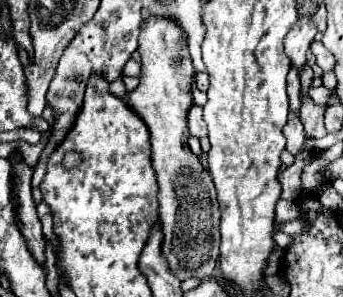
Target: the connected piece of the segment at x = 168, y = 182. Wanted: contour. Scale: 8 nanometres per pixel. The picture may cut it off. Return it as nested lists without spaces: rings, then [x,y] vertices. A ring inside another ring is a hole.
[[[150,16],[140,30],[138,52],[142,56],[142,76],[136,90],[126,98],[136,114],[144,118],[152,142],[152,168],[158,178],[158,202],[162,218],[162,256],[170,272],[180,278],[206,280],[212,276],[220,248],[220,210],[210,174],[188,148],[186,112],[192,106],[192,60],[182,30],[168,18]]]

